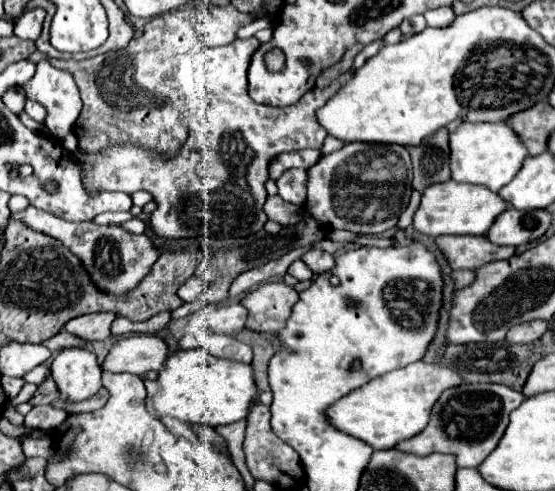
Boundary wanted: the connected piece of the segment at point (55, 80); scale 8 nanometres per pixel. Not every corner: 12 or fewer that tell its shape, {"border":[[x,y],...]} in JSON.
{"border":[[38,62],[26,98],[48,110],[60,140],[74,130],[82,102],[70,72]]}

